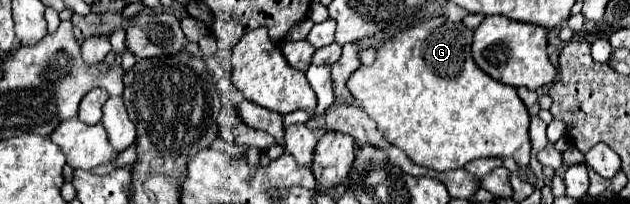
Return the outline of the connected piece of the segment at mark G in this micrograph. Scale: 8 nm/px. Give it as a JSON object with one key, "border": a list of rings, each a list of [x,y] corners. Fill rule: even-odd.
{"border":[[[445,17],[429,19],[407,31],[401,31],[387,41],[379,51],[373,65],[361,65],[347,87],[355,99],[363,105],[367,115],[377,123],[383,137],[407,153],[407,157],[421,167],[435,171],[449,171],[437,167],[461,169],[473,159],[481,157],[513,157],[523,169],[529,169],[531,139],[529,139],[529,113],[523,101],[517,97],[517,89],[495,81],[483,73],[471,57],[471,35],[461,21],[453,23]]]}

